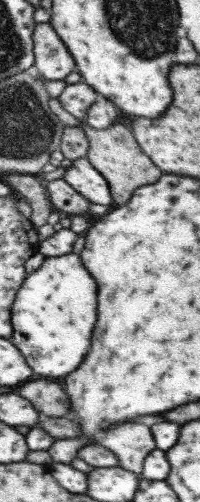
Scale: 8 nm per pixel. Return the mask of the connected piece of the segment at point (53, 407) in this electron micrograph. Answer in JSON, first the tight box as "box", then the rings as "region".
{"box":[18,379,70,417],"region":[[[46,379],[30,381],[30,383],[22,385],[18,395],[28,399],[36,411],[40,411],[48,417],[62,417],[70,405],[62,387],[52,381],[46,381]]]}

